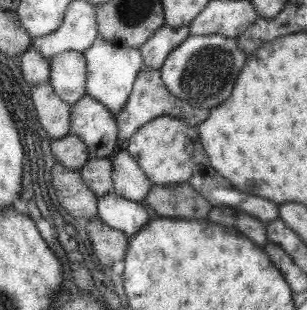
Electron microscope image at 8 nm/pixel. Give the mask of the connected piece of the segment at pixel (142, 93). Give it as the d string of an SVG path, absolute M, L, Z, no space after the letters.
M146 65L141 67L140 73L137 74L137 79L133 83L133 91L129 95L124 109L121 113L116 114L113 118L117 122L118 139L124 141L133 137L138 129L146 125L150 120L158 116L170 116L178 119L189 119L184 102L174 96L166 87L161 79L161 72L152 69Z

